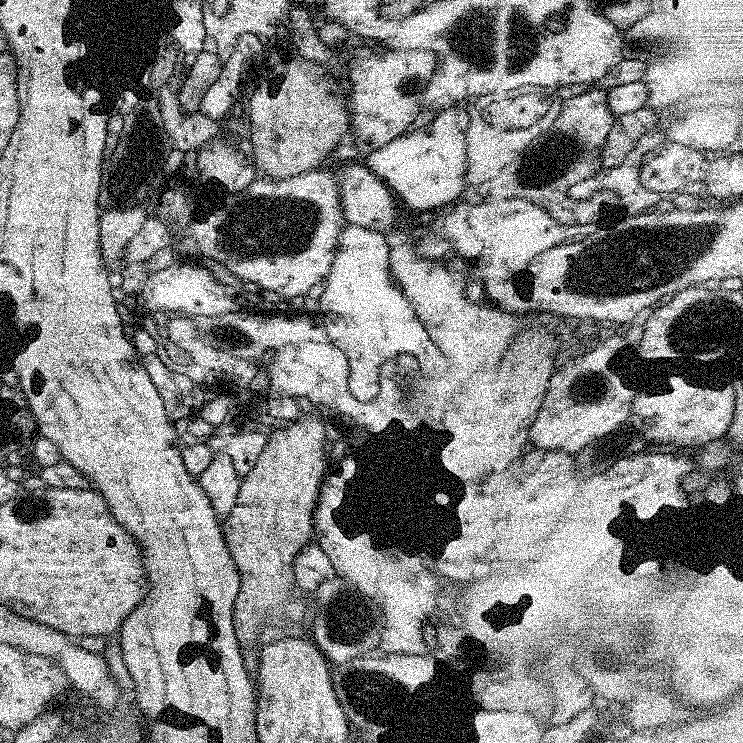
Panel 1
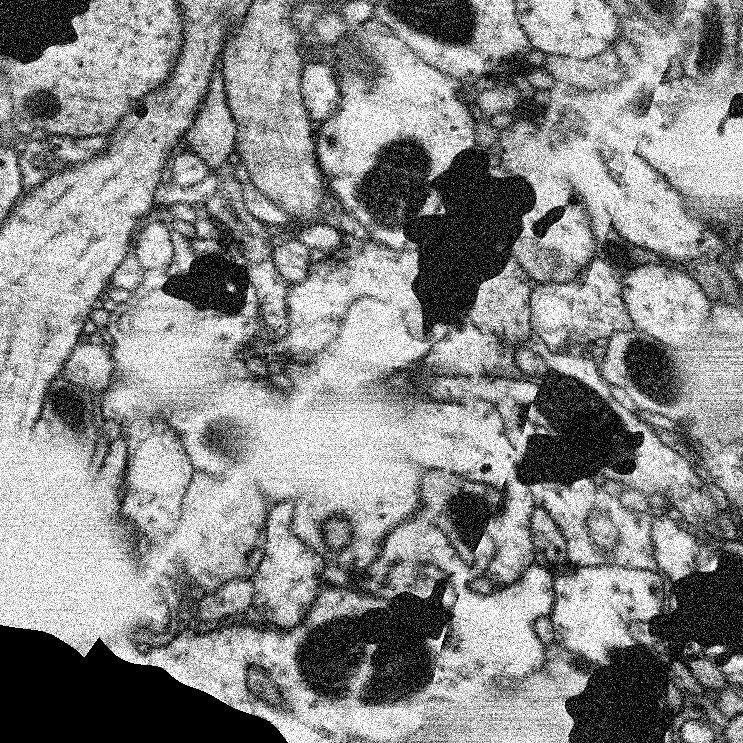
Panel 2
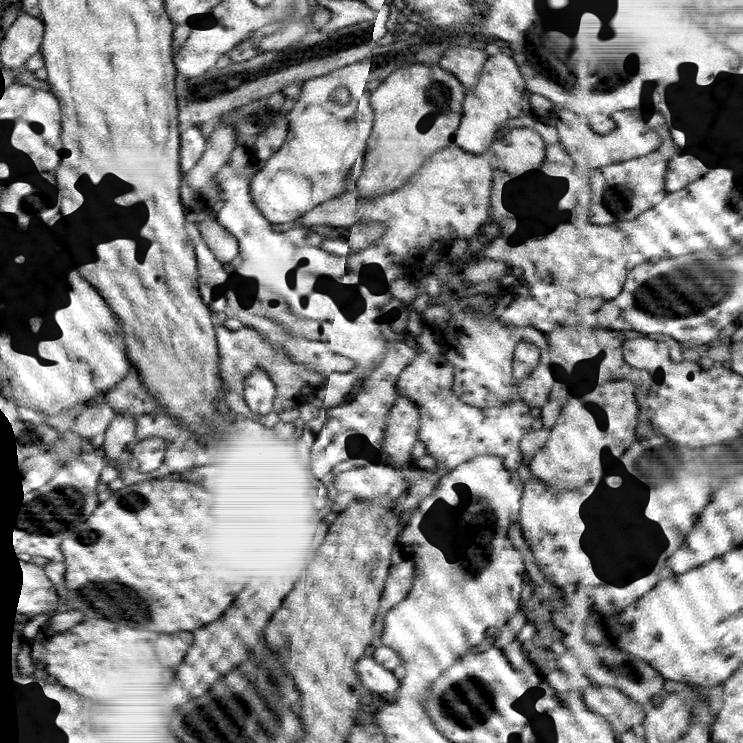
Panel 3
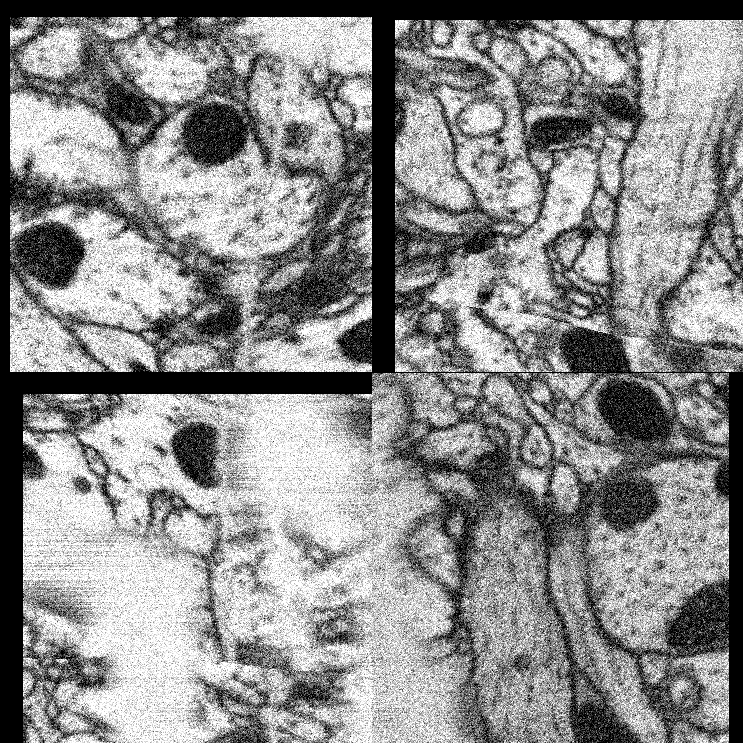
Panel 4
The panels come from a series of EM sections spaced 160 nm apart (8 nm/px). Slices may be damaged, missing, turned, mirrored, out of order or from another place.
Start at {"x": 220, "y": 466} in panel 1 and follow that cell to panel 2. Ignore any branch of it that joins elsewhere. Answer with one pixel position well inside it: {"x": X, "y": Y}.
{"x": 211, "y": 134}

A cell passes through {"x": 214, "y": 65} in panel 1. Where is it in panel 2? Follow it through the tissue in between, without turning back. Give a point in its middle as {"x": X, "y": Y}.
{"x": 108, "y": 481}

